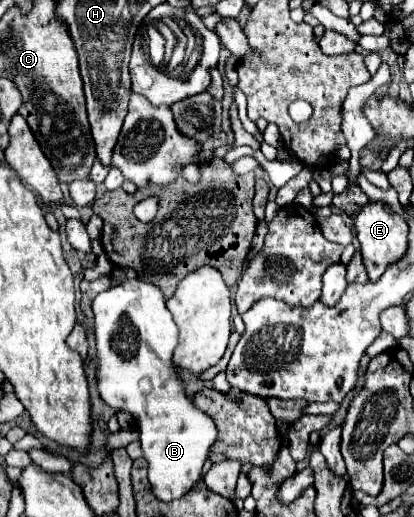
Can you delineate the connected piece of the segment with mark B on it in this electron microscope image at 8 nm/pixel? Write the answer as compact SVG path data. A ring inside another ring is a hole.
M128 279L100 295L96 295L96 299L92 301L92 311L94 311L94 337L96 337L96 387L98 387L98 395L100 399L114 411L126 411L134 417L136 421L136 427L140 431L140 443L142 443L142 457L148 461L148 481L152 485L152 493L156 495L156 499L160 501L174 501L174 499L180 499L182 495L186 495L196 483L202 481L202 467L204 467L204 459L208 457L210 453L210 447L214 445L216 441L216 425L212 423L212 419L194 407L192 399L186 395L186 389L184 389L184 381L180 379L178 375L178 367L176 363L172 361L172 353L174 353L174 347L178 343L178 329L176 329L176 323L172 321L172 315L170 311L166 309L166 301L164 301L164 295L162 291L156 287L156 285L150 285L150 283L144 283L144 281L138 281L138 279Z

